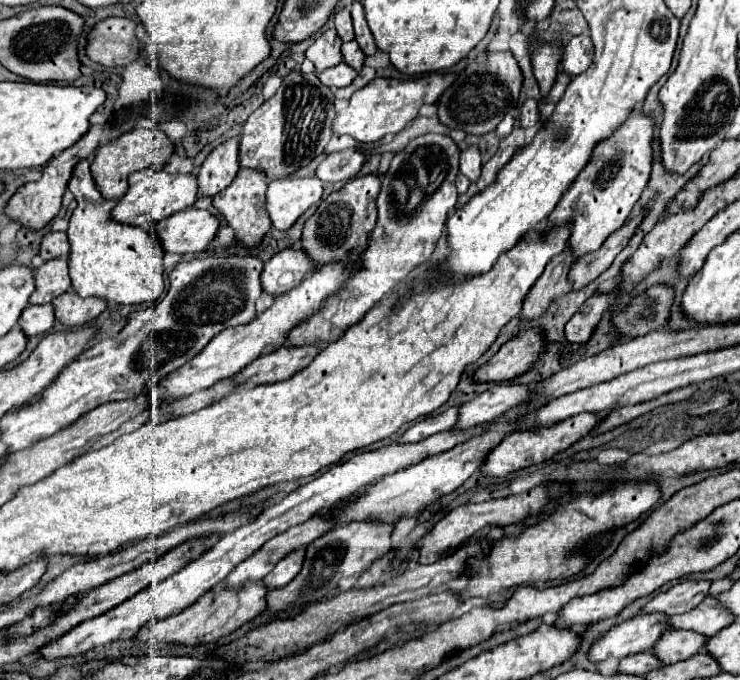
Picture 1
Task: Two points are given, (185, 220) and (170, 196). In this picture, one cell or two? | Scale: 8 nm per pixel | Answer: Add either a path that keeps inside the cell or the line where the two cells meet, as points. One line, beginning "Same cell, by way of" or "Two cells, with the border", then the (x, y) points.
Two cells, with the border (152, 229), (162, 219), (166, 219), (166, 217), (170, 217), (174, 213), (179, 213), (184, 209), (194, 206)

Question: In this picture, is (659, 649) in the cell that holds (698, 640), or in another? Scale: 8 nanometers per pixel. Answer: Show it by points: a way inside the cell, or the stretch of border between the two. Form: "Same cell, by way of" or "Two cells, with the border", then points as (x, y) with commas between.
Same cell, by way of (674, 646)

